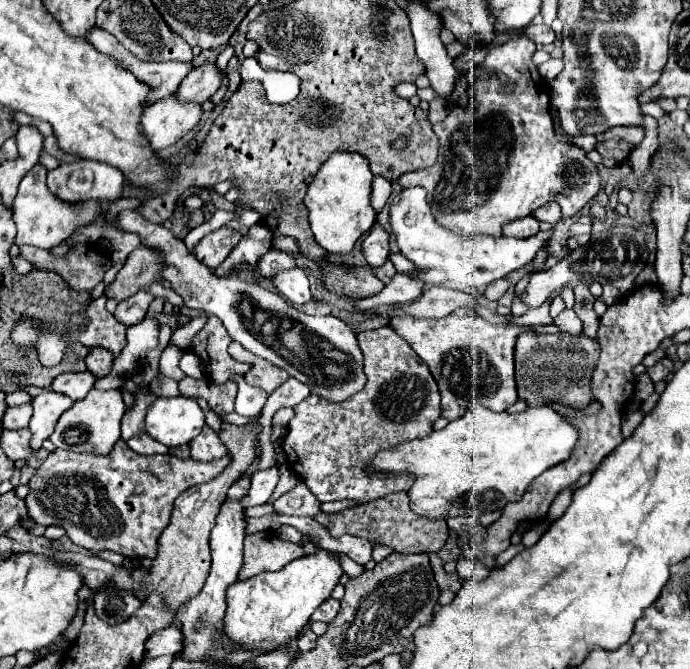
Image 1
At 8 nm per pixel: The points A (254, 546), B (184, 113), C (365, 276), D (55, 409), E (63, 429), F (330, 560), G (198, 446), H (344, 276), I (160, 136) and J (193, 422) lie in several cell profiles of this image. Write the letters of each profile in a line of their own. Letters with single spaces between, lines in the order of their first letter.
A
B I
C H
D
E
F
G
J

